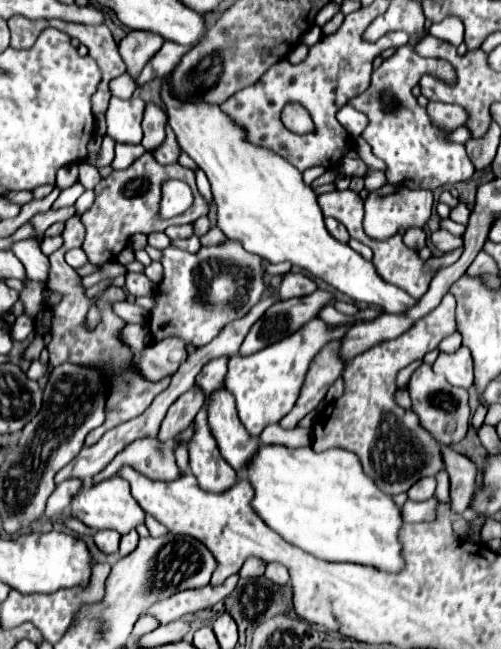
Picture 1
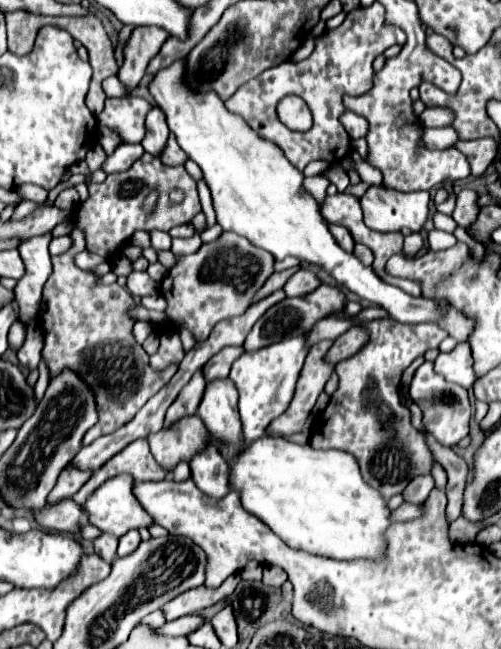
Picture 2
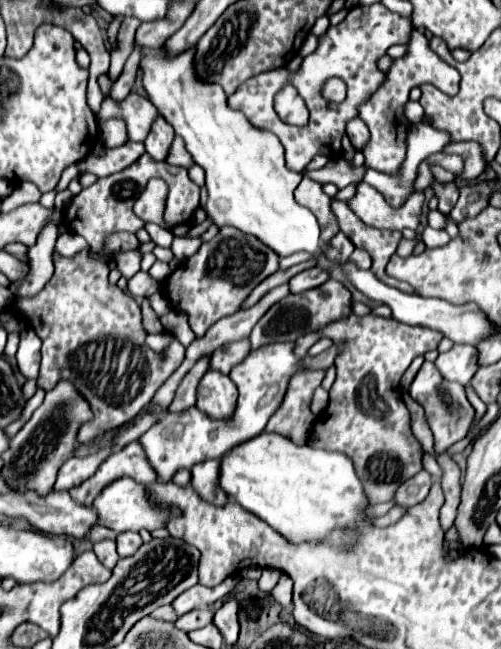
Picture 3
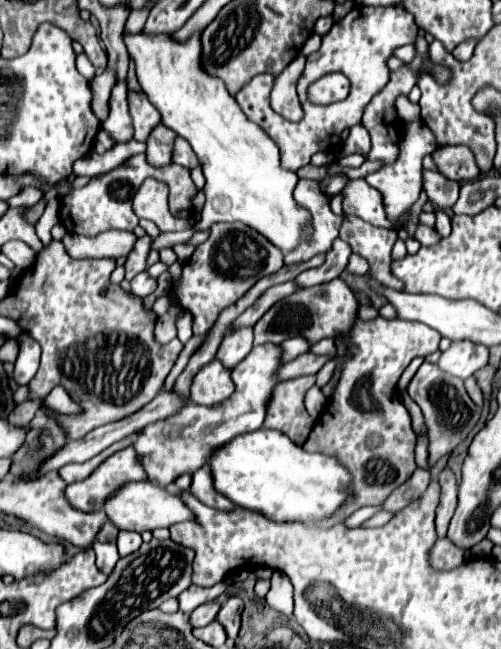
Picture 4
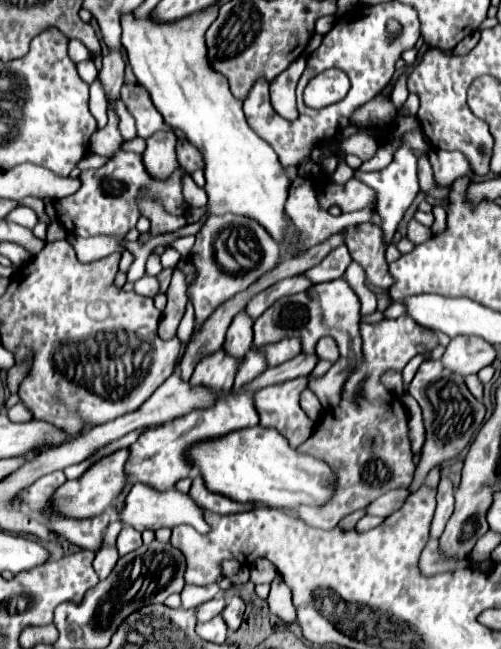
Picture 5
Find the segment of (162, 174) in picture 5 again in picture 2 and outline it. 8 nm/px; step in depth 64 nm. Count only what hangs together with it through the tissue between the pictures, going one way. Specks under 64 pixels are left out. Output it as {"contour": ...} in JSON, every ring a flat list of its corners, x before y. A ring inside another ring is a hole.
{"contour":[[154,108,148,118,146,118,146,138,142,140,142,146,148,154,152,156,160,156,166,142,168,142,168,136,170,136,170,128,166,124,166,116,164,112,160,112,160,108]]}

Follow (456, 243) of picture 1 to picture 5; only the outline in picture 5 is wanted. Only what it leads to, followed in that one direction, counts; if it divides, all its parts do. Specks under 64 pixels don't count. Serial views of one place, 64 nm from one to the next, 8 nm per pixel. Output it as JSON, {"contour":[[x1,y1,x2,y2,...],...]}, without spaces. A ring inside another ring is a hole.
{"contour":[[410,220,410,222,408,222,406,238,412,240,414,244,422,244,422,242,426,242,428,238,432,238,432,230,426,228,426,226,422,226,422,224,416,222,416,220]]}

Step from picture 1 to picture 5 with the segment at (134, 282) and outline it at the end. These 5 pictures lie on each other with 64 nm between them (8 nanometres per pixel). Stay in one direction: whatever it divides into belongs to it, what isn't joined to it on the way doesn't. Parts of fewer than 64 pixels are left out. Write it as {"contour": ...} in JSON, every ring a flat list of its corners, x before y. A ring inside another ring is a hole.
{"contour":[[144,276,144,278,140,278,136,282,134,290,138,294,142,294,142,296,156,296,160,292,160,284,158,284,158,280,154,276]]}

